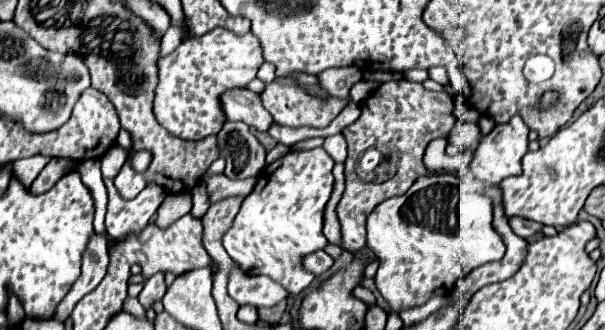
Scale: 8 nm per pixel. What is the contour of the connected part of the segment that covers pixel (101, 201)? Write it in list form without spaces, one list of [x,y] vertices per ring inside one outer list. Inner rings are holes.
[[[86,160],[82,164],[76,166],[76,170],[82,174],[82,182],[90,188],[92,196],[94,196],[94,206],[96,206],[96,216],[94,216],[94,230],[106,234],[104,228],[104,214],[106,214],[106,186],[102,182],[102,174],[100,174],[100,160]]]

